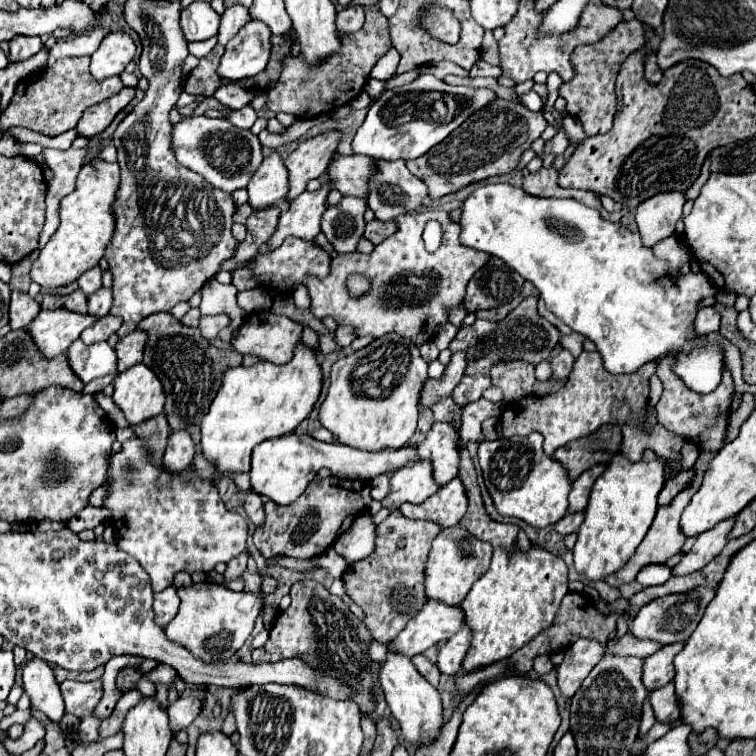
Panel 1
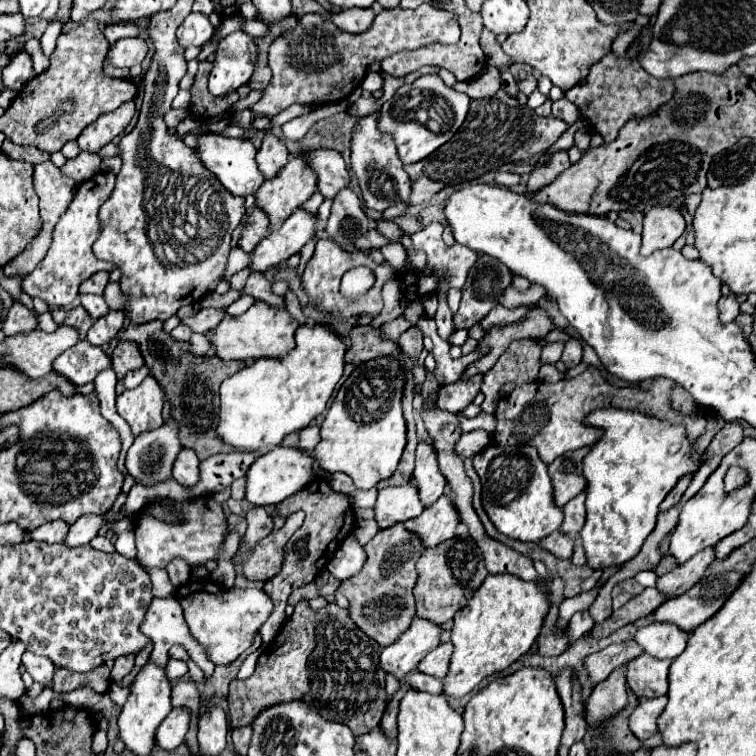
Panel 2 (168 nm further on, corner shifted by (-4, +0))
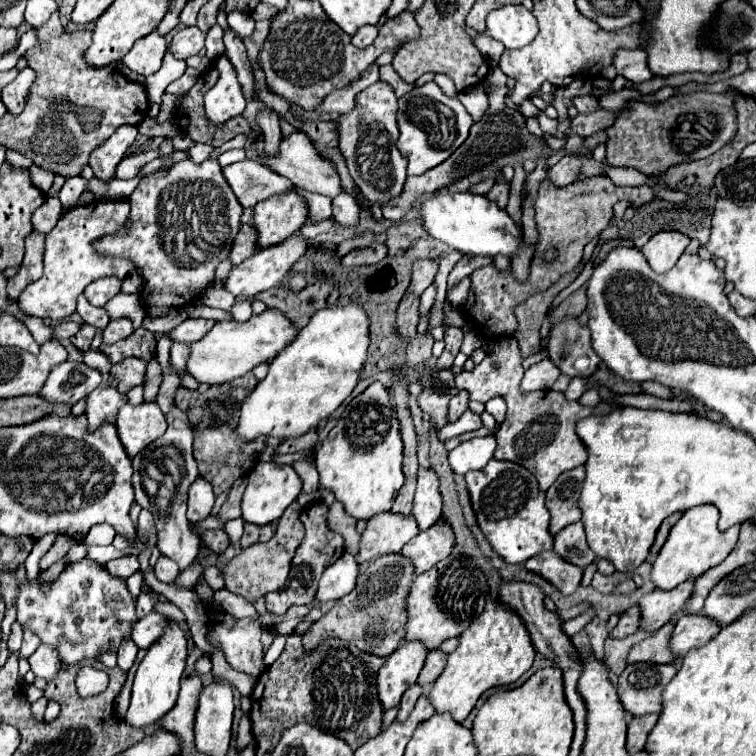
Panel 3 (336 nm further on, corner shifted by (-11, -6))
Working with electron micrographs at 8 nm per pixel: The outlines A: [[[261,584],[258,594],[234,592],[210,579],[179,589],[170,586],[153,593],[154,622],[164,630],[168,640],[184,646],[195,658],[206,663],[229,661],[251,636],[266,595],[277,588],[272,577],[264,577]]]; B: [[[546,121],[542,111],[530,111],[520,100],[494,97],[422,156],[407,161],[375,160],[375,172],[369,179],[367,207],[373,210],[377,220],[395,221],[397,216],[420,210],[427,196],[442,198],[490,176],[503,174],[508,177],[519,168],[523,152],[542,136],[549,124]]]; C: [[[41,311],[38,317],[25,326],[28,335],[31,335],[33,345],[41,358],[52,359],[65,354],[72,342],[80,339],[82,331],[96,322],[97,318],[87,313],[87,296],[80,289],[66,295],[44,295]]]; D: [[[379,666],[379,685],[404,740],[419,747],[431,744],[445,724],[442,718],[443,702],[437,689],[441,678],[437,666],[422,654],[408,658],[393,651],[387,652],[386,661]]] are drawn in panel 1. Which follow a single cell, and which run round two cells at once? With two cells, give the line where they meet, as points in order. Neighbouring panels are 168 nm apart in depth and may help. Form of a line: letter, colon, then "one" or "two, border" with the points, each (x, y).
A: two, border (177, 589), (178, 610), (173, 618), (162, 628)
B: two, border (405, 161), (407, 169), (426, 186), (428, 195)
C: two, border (41, 309), (65, 308), (79, 313), (86, 313)
D: two, border (411, 658), (411, 664), (415, 669), (436, 687)

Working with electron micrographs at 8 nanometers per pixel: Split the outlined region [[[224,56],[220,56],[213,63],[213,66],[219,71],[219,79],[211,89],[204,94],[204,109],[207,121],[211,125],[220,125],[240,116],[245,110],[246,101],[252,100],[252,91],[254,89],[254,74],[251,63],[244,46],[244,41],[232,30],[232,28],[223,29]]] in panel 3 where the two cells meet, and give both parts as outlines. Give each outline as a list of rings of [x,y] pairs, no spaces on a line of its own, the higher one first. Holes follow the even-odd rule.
[[[232,28],[223,29],[224,55],[230,59],[231,65],[237,71],[237,78],[246,101],[252,100],[252,91],[254,89],[254,74],[251,63],[244,46],[244,41],[232,30]]]
[[[220,56],[213,63],[219,71],[219,79],[204,94],[204,109],[211,125],[220,125],[240,116],[246,107],[246,98],[237,78],[237,71],[227,56]]]

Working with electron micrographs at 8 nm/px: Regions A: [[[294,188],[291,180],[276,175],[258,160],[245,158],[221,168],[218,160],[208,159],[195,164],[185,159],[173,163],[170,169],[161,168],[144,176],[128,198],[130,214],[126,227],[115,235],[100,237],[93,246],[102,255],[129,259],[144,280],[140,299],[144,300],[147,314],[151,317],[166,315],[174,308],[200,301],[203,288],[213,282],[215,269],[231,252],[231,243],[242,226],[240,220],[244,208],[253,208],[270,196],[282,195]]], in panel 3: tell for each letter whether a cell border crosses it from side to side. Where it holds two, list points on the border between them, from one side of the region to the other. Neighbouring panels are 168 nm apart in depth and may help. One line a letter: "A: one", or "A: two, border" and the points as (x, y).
A: two, border (222, 168), (222, 174), (228, 186), (243, 208)

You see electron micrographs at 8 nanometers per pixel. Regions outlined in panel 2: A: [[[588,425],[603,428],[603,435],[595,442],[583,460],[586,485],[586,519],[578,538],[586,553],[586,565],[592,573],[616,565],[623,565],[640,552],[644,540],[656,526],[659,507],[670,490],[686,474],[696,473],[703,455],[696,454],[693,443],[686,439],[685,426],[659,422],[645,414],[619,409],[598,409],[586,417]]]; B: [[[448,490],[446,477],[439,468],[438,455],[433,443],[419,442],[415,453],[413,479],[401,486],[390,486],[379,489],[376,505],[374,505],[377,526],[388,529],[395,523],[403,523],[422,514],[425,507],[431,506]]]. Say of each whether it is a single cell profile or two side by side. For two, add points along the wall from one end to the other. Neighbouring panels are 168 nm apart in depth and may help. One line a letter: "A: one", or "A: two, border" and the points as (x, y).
A: one
B: two, border (412, 479), (419, 500), (425, 506)

